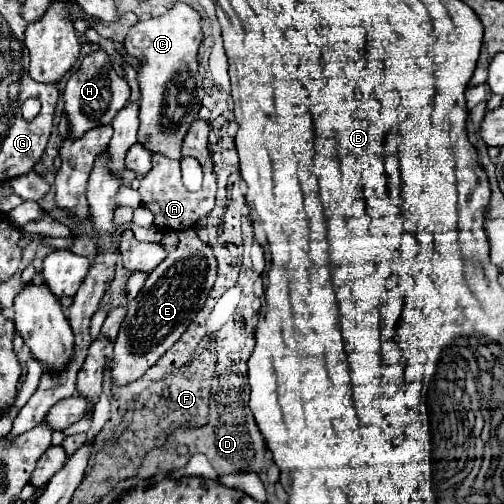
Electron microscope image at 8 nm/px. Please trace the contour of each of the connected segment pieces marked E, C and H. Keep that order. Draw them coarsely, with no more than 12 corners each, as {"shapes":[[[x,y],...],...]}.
{"shapes":[[[194,228],[150,272],[114,342],[140,378],[188,328],[218,274]],[[176,2],[126,36],[138,142],[180,158],[198,118],[202,18]],[[102,48],[64,88],[70,138],[110,124],[130,86]]]}

